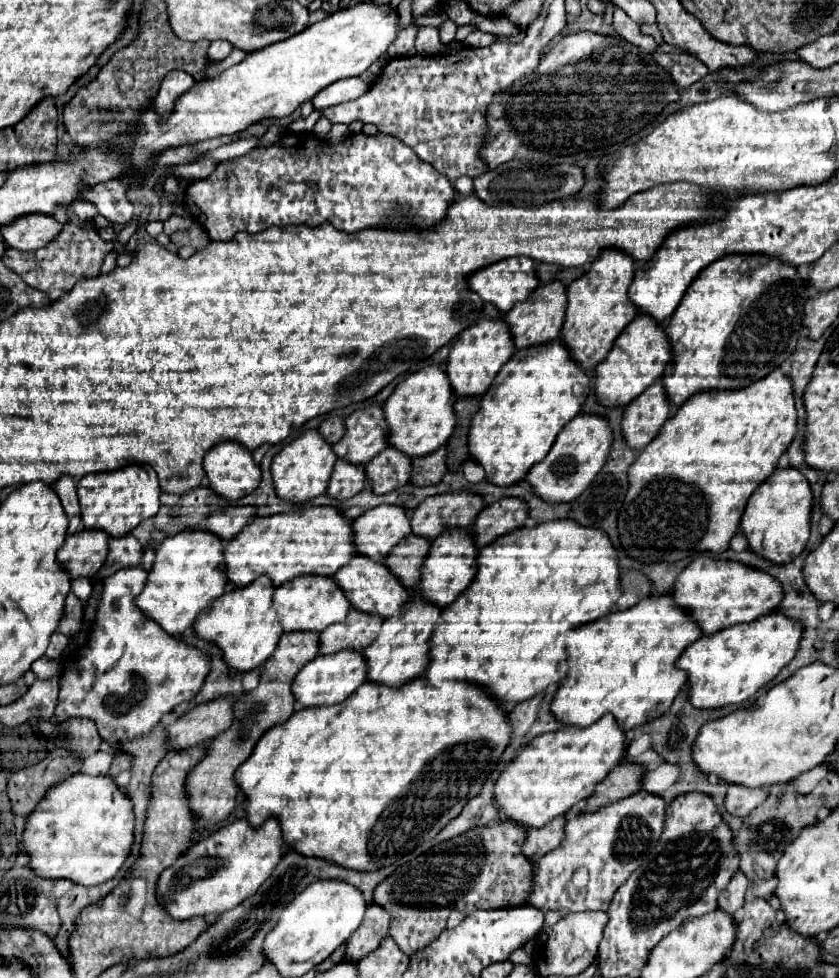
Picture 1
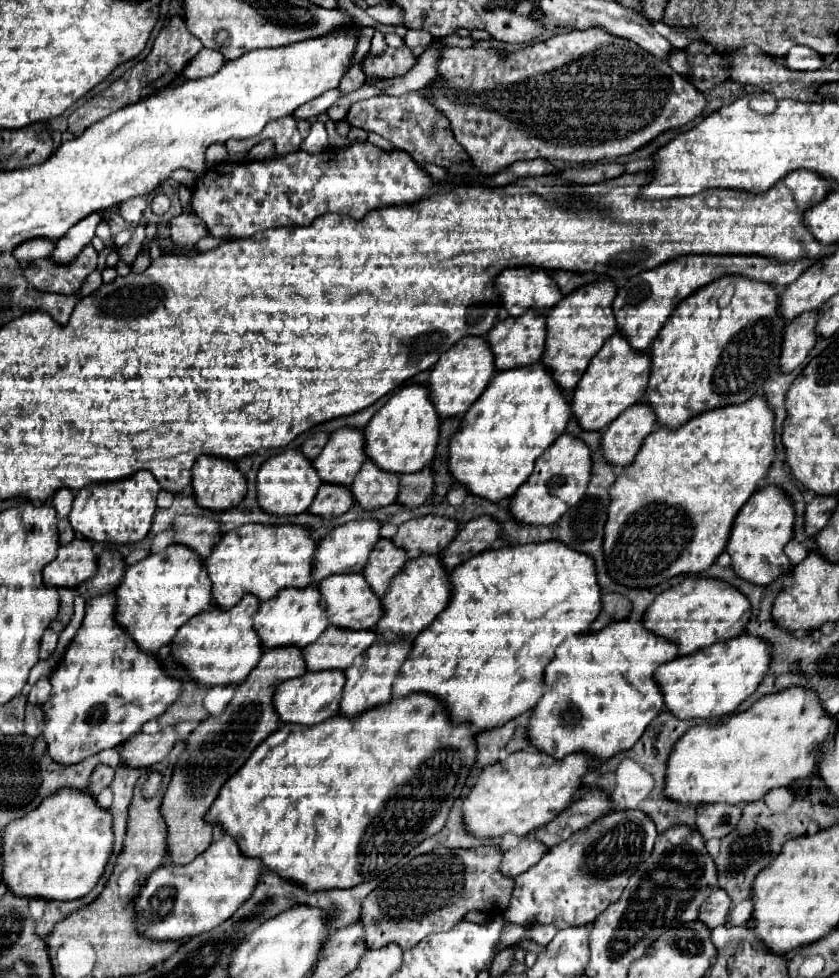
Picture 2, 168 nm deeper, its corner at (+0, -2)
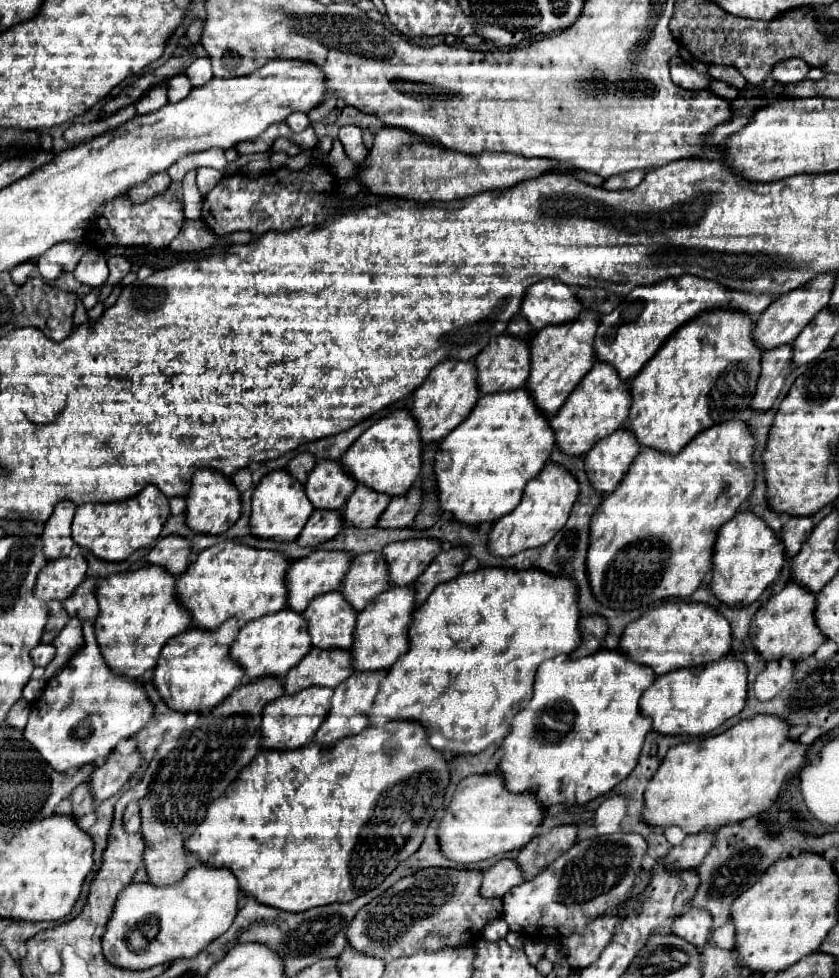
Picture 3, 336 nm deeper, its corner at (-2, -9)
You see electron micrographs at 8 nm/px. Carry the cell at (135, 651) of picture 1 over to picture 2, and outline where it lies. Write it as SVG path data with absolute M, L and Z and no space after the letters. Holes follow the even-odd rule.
M115 590L107 594L99 594L87 600L87 614L75 642L71 642L63 662L57 666L57 672L51 674L51 698L43 704L45 712L45 742L47 752L59 764L75 764L87 756L99 754L101 750L115 748L133 734L141 730L141 726L157 716L161 716L181 694L183 682L171 676L155 654L141 650L129 632L115 622L117 614L117 594Z

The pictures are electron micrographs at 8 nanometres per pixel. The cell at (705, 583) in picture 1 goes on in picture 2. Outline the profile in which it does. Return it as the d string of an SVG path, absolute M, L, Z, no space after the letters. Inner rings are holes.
M687 576L683 582L671 586L655 598L655 602L647 608L643 622L647 630L653 630L657 636L677 642L679 654L685 656L715 642L743 634L749 618L751 602L729 582L721 578Z

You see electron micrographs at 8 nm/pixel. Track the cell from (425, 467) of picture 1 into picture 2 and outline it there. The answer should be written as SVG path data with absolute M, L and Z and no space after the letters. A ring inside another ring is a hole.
M423 468L415 474L403 474L401 476L401 490L397 502L401 502L407 508L415 508L431 498L431 492L435 488L433 484L433 472L431 468Z

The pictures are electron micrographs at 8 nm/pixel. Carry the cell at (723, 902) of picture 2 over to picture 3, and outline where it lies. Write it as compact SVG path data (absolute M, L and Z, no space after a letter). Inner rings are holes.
M691 907L673 921L671 933L675 937L685 939L687 943L691 943L691 945L695 945L697 949L701 950L703 945L707 943L707 937L709 937L709 931L711 931L709 925L711 925L709 913Z

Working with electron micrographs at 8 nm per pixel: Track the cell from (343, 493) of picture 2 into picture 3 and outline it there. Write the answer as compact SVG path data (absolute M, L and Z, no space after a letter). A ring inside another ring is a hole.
M313 511L307 525L299 533L297 543L301 547L317 547L319 543L333 539L341 529L343 529L343 525L341 525L339 513L331 513L331 511L329 513L317 513L317 511Z

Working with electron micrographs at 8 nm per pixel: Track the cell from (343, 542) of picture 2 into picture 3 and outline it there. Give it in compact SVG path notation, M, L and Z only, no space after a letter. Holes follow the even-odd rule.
M315 549L311 551L311 555L307 555L305 559L293 561L287 569L285 581L287 581L287 609L295 611L295 613L303 613L305 605L309 605L309 601L317 595L323 593L331 593L331 591L339 591L341 589L341 581L349 569L349 553L337 553L337 551L321 551Z

